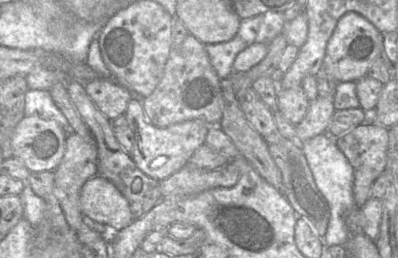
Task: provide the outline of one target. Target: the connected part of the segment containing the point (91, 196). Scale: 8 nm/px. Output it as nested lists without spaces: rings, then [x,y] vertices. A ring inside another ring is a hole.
[[[98,175],[82,186],[80,207],[83,217],[115,231],[121,231],[135,220],[128,200],[112,182]]]

